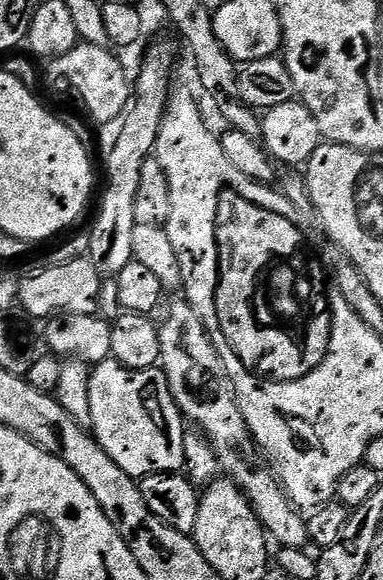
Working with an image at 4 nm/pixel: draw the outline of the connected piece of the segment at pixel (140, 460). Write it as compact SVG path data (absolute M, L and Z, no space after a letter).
M110 357L96 364L90 370L89 376L91 377L91 434L99 441L99 445L107 453L107 457L111 457L111 461L115 461L115 465L119 465L119 469L123 469L123 473L127 473L132 479L138 481L144 479L146 475L180 472L185 466L183 441L185 440L187 423L181 414L181 410L177 408L177 402L171 393L164 370L160 366L155 366L151 369L127 369L121 363L117 362L116 359Z

